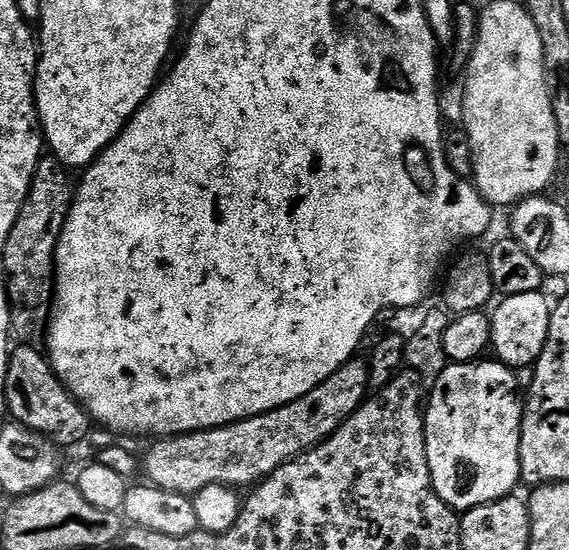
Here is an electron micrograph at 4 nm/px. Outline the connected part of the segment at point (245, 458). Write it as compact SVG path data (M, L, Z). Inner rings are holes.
M359 360L347 361L308 394L273 411L221 428L156 440L145 457L148 482L192 496L207 486L249 487L262 481L277 467L331 437L359 409L370 388L368 364Z

